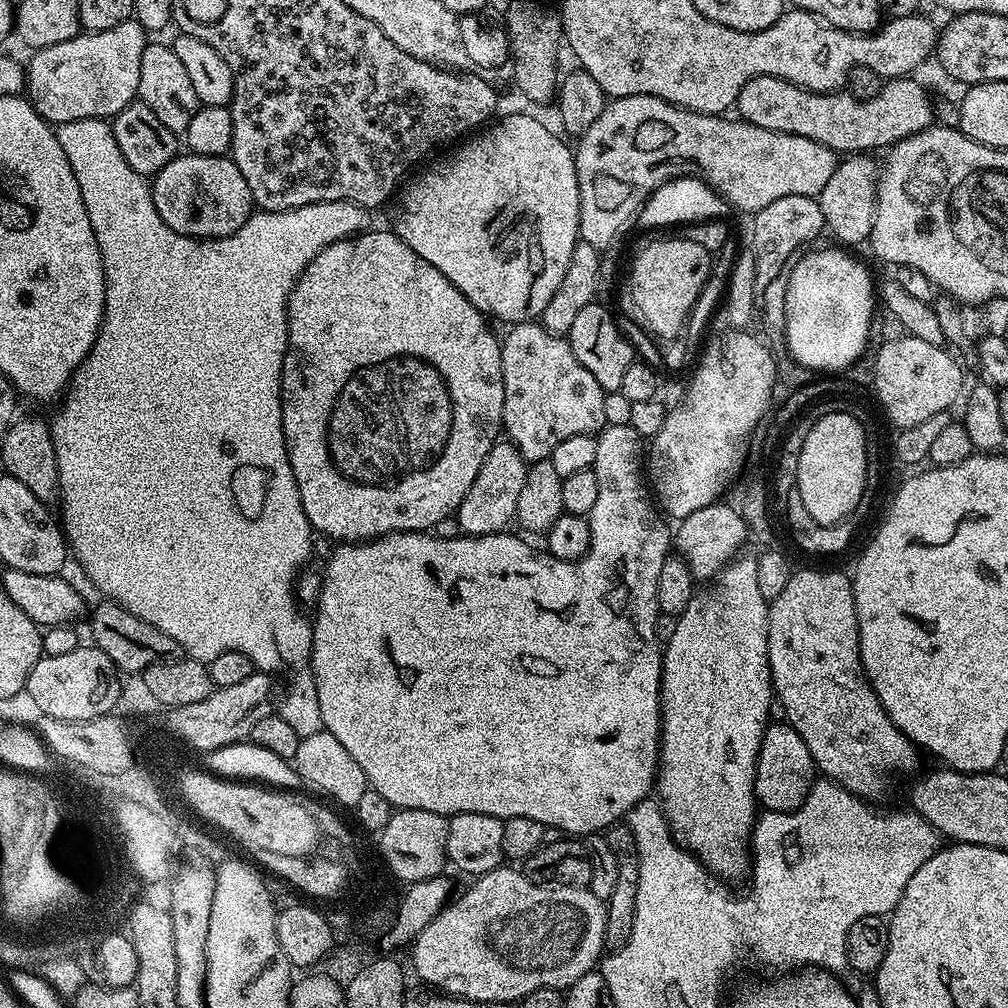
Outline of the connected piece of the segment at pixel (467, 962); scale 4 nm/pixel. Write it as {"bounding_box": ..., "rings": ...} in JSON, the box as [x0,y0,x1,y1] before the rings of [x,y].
{"bounding_box":[410,866,608,1006],"rings":[[[501,866],[490,870],[485,876],[475,877],[472,885],[464,893],[449,900],[448,905],[429,922],[422,931],[416,935],[416,939],[410,945],[412,951],[412,968],[420,980],[425,980],[427,987],[439,990],[449,996],[457,996],[460,1000],[473,1000],[474,1002],[494,1002],[498,1006],[504,1006],[511,1000],[523,1001],[530,990],[542,990],[543,988],[558,988],[567,990],[582,974],[593,971],[605,951],[604,935],[606,934],[606,914],[608,913],[605,901],[598,899],[587,888],[571,888],[565,884],[553,886],[543,882],[537,882],[529,878],[523,871],[515,872],[512,866]]]}

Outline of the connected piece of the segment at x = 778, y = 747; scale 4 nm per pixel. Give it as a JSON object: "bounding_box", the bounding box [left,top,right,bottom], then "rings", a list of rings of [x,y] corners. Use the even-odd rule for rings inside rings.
{"bounding_box":[754,722,818,812],"rings":[[[787,722],[769,723],[762,738],[762,746],[756,759],[754,795],[761,809],[770,812],[792,812],[806,798],[818,776],[816,764],[806,750],[806,742]]]}

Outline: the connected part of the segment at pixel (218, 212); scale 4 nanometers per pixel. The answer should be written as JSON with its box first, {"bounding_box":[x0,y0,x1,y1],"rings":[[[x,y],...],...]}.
{"bounding_box":[150,154,254,236],"rings":[[[178,154],[151,177],[150,183],[154,206],[162,222],[184,236],[229,236],[243,226],[254,211],[250,190],[238,166],[228,156]]]}

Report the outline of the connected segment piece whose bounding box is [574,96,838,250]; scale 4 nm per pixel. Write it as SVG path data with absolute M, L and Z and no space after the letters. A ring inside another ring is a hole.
M618 96L611 102L605 103L602 114L598 114L598 118L590 125L590 130L586 130L581 134L574 144L578 190L580 191L580 240L585 244L594 246L597 250L611 249L613 247L612 243L616 240L616 235L627 226L628 219L631 216L633 219L639 213L640 209L648 201L648 197L655 194L669 180L674 180L677 177L696 177L703 180L711 185L733 209L734 207L741 208L742 211L748 212L747 214L761 212L763 208L770 206L770 202L778 202L778 198L786 198L787 196L819 197L822 186L826 186L830 174L834 174L838 163L837 153L830 151L826 146L822 146L810 138L802 138L801 136L775 132L774 130L762 130L762 126L754 126L739 118L727 120L728 118L724 114L707 116L701 112L691 112L688 108L678 108L676 105L657 96Z

